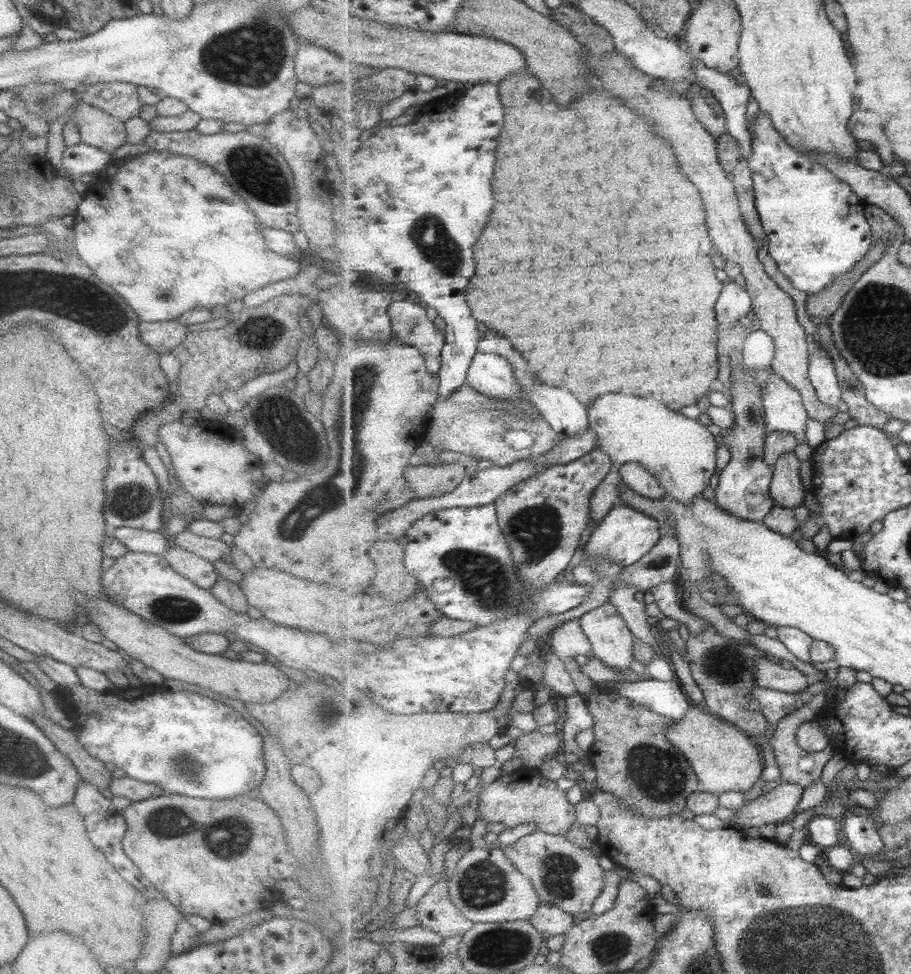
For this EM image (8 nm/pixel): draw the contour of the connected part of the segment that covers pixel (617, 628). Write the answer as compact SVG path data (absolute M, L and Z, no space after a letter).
M608 602L585 614L581 625L591 642L594 657L615 671L629 672L636 637L614 605Z

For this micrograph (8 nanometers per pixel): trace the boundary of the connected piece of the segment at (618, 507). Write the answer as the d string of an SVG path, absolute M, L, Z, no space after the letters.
M623 499L618 501L613 510L600 522L599 528L591 533L584 547L586 560L599 563L601 559L611 559L623 566L639 562L661 540L664 531L655 517L631 507Z

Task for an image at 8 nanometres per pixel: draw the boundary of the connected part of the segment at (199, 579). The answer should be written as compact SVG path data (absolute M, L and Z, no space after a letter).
M171 545L162 556L177 574L187 578L195 586L208 589L216 581L217 574L212 563L181 547Z

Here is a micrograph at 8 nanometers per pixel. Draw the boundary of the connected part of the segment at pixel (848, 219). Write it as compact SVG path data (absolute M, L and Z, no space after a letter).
M757 112L752 127L752 153L746 160L753 171L755 201L764 232L768 236L768 252L794 288L808 295L817 294L839 281L841 276L862 262L871 250L875 238L867 221L867 203L854 192L847 181L842 181L816 160L810 160L793 149L774 128L771 116L767 116L765 112Z

